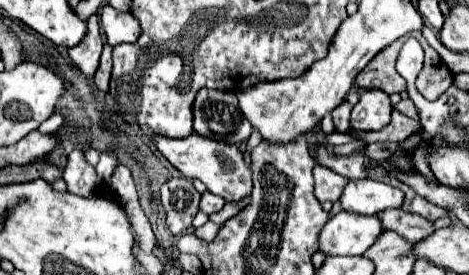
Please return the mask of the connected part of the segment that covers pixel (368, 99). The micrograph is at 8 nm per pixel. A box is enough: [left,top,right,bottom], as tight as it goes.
[351,91,391,131]

